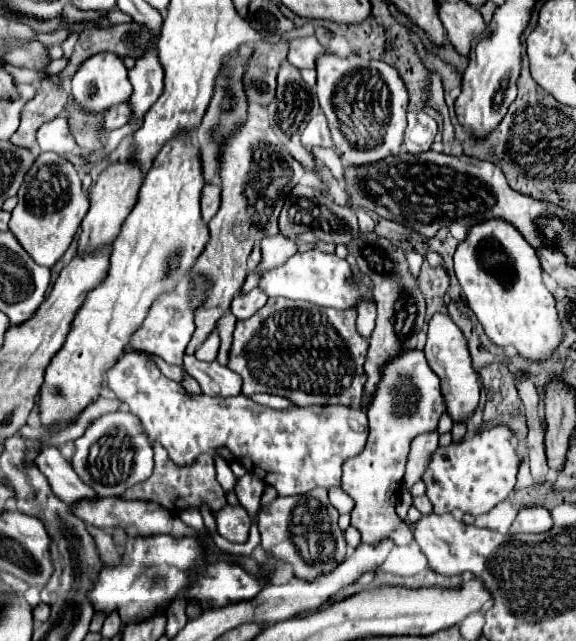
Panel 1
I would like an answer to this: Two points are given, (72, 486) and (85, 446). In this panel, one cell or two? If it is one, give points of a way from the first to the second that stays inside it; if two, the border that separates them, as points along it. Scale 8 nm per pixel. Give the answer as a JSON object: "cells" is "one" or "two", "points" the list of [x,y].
{"cells":"two","points":[[70,462],[75,474],[85,484],[89,484],[100,497]]}

